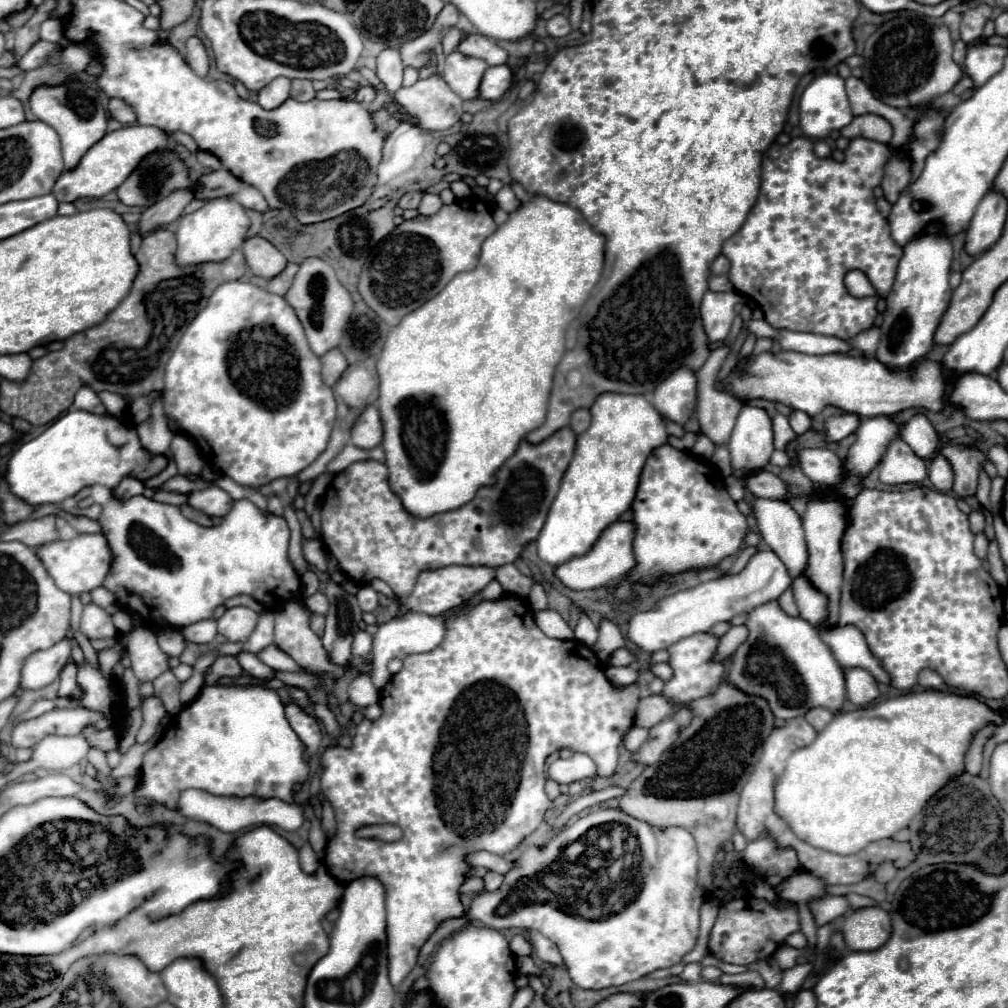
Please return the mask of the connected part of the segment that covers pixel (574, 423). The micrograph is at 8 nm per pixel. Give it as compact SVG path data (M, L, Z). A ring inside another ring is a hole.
M577 409L575 413L573 413L573 417L571 417L571 429L579 435L579 433L583 433L587 427L589 427L589 423L591 423L591 413L589 413L589 409Z

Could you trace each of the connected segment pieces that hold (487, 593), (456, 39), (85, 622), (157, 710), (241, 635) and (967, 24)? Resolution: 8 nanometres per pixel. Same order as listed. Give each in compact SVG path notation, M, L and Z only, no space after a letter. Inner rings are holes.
M491 581L481 593L479 593L479 599L499 599L503 597L503 587L499 585L499 581Z
M451 27L451 29L443 35L443 49L445 49L445 53L455 51L455 47L461 43L461 37L463 37L463 31L461 31L459 27Z
M89 603L83 609L79 631L89 639L115 639L119 635L111 621L111 615L95 603Z
M147 697L141 703L141 713L143 713L143 723L137 733L137 743L145 743L155 735L155 727L161 723L161 719L167 715L163 703L159 697Z
M233 607L233 609L227 609L221 619L217 619L217 629L227 641L239 641L251 635L257 621L259 621L259 615L253 609Z
M985 3L961 13L961 39L969 45L975 39L983 37L983 25L989 17L991 17L991 7Z

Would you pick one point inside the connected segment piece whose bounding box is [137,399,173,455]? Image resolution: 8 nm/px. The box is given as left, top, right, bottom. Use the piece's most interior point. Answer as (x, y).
(155, 437)

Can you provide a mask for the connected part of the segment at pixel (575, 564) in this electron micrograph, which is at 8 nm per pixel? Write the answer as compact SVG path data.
M615 521L613 525L609 525L603 535L599 537L599 541L593 545L593 549L583 555L583 557L575 557L563 565L557 567L557 577L563 581L565 587L569 589L595 589L595 587L603 587L609 585L611 581L619 581L623 579L635 565L635 555L633 555L633 539L635 539L635 523L633 521Z

